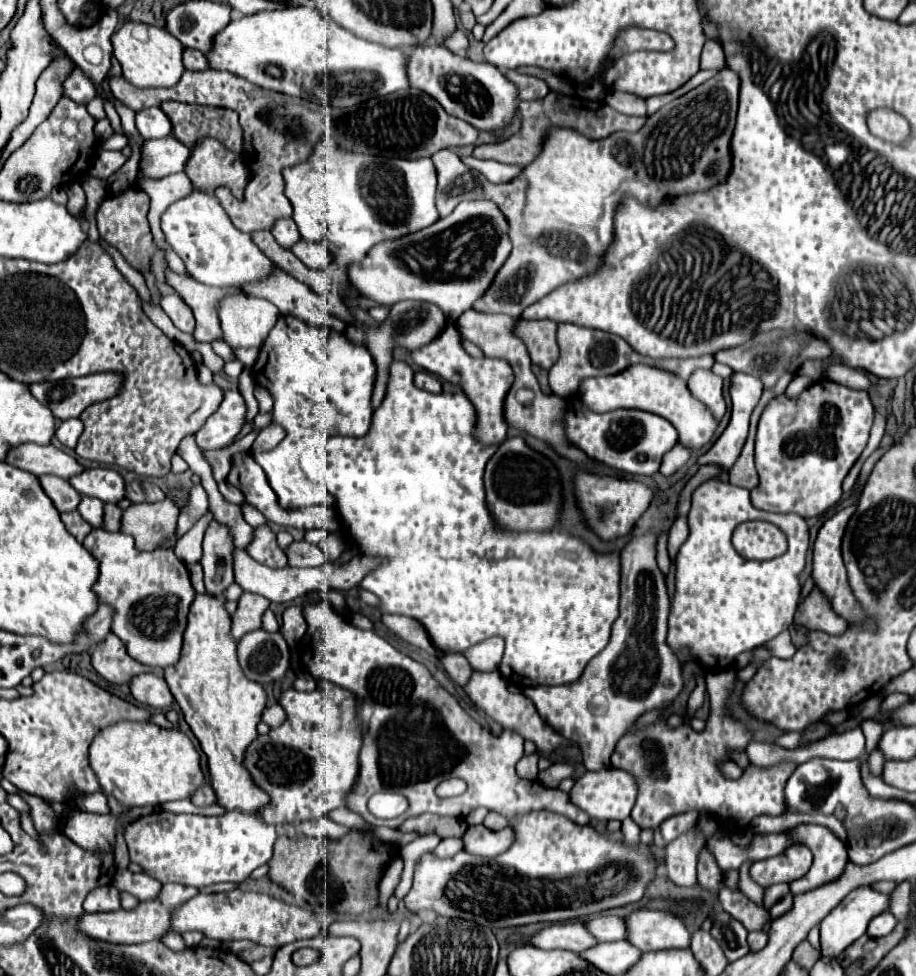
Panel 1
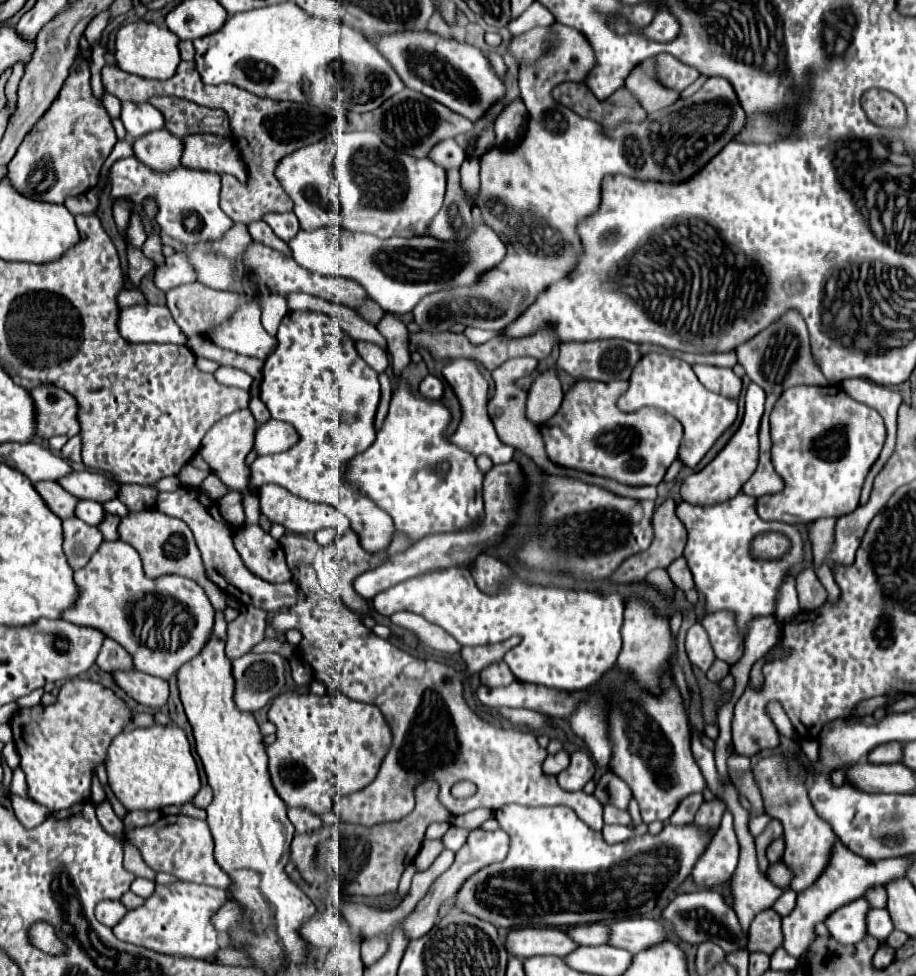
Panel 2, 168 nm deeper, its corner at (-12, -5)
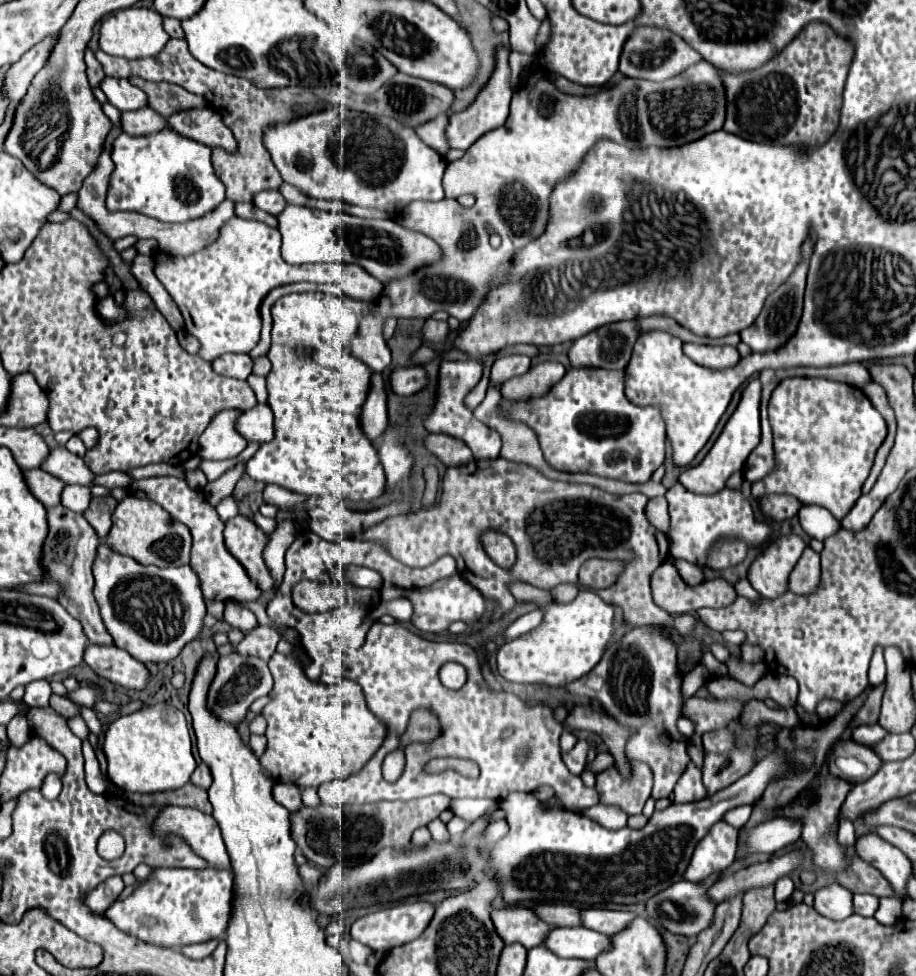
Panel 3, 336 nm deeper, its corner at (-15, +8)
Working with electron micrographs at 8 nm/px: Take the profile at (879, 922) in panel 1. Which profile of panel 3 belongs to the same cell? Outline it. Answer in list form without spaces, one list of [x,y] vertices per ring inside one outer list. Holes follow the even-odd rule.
[[[854,895],[854,913],[862,917],[874,917],[880,907],[880,899],[876,895]]]

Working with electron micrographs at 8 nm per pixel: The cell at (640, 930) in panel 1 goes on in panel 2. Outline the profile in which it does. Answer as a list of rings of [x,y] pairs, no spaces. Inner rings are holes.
[[[627,918],[609,924],[609,946],[623,948],[631,954],[637,954],[663,940],[667,940],[663,922],[651,918]]]

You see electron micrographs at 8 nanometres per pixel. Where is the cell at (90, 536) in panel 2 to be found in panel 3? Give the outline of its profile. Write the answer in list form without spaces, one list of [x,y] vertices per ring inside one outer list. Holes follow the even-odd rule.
[[[56,505],[56,507],[48,509],[48,525],[50,525],[50,529],[48,529],[48,539],[44,543],[42,563],[48,571],[48,577],[54,579],[54,581],[60,581],[66,587],[64,595],[58,601],[68,609],[70,615],[74,615],[84,625],[84,631],[86,631],[90,643],[94,643],[94,645],[114,645],[112,635],[104,627],[104,621],[98,613],[96,599],[92,595],[92,587],[94,587],[92,561],[94,561],[96,549],[100,545],[100,539],[96,537],[96,531],[92,529],[92,525],[88,525],[84,515],[72,513],[70,509],[64,509],[62,505]]]

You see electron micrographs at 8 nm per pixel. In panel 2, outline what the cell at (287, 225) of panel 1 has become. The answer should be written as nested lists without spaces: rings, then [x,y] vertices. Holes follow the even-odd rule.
[[[269,212],[269,214],[263,216],[263,220],[285,242],[287,242],[287,238],[293,238],[293,234],[297,234],[297,230],[299,230],[299,220],[297,220],[297,216],[293,212],[283,212],[283,214]]]

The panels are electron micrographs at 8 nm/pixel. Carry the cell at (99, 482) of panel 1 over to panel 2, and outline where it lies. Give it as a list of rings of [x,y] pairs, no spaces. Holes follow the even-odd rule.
[[[71,472],[63,478],[57,480],[69,494],[73,494],[75,498],[85,498],[85,500],[95,500],[95,502],[107,502],[117,498],[117,482],[113,482],[111,478],[107,478],[105,474],[99,472]]]

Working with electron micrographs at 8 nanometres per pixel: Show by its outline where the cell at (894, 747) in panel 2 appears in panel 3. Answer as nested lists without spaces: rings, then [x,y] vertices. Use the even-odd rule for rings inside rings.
[[[876,723],[876,725],[860,725],[858,729],[854,729],[852,739],[854,739],[856,743],[862,743],[862,745],[872,747],[872,745],[880,743],[886,735],[888,735],[888,731]]]

